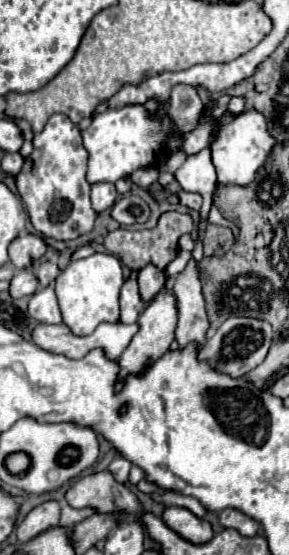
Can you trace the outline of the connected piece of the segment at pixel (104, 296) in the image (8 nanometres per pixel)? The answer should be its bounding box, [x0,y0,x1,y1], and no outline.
[56,252,122,334]

